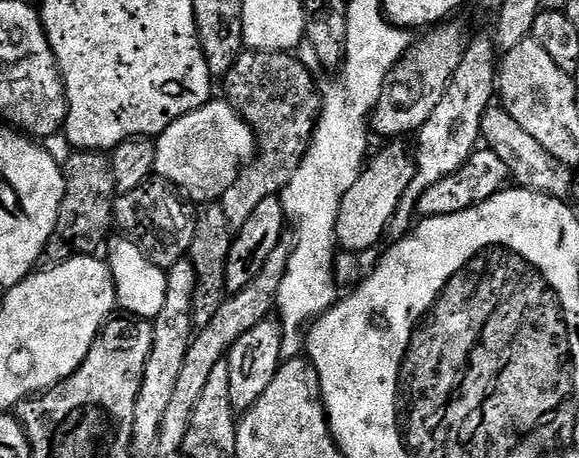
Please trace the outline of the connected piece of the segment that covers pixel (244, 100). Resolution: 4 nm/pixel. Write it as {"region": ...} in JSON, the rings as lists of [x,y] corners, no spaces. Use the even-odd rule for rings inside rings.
{"region":[[[253,49],[242,51],[235,65],[223,77],[225,84],[225,98],[241,117],[253,128],[257,137],[258,151],[255,159],[244,165],[240,174],[232,182],[230,189],[225,190],[220,198],[221,209],[225,213],[229,227],[236,230],[251,218],[251,213],[268,196],[277,196],[281,189],[295,174],[300,166],[310,140],[317,128],[317,120],[321,114],[323,94],[314,78],[312,69],[306,67],[300,59],[292,53],[255,51]]]}

